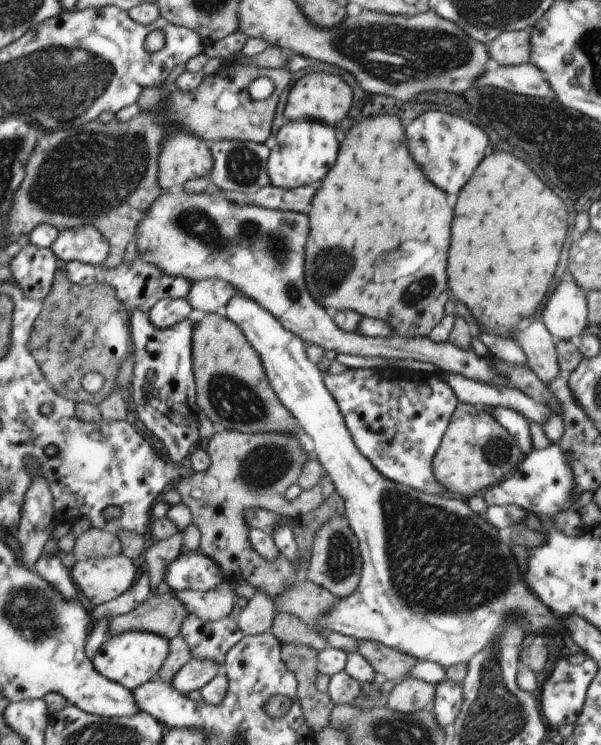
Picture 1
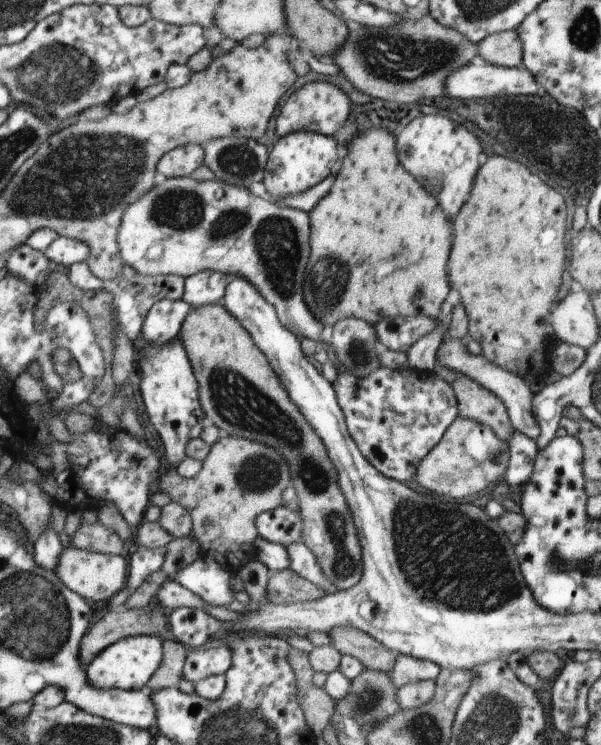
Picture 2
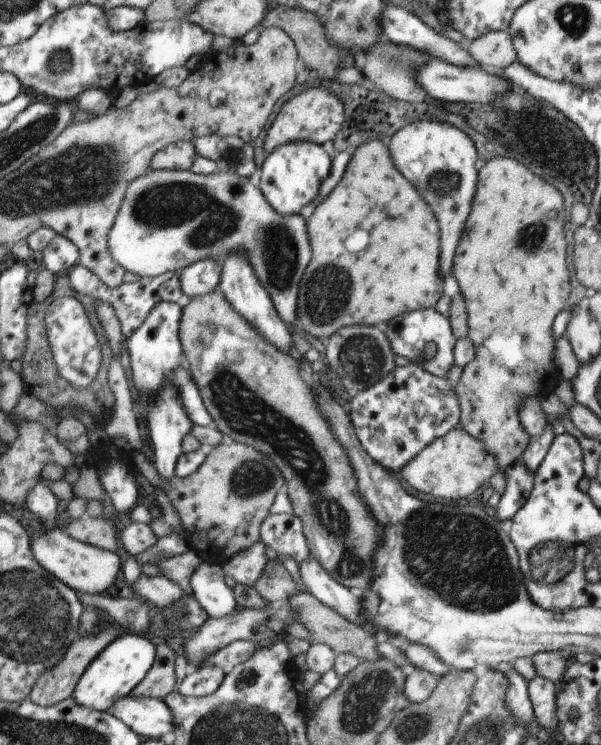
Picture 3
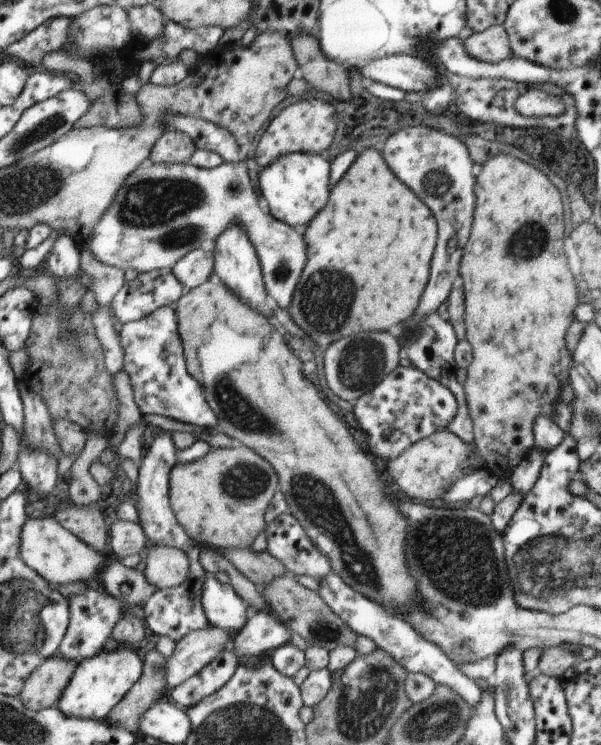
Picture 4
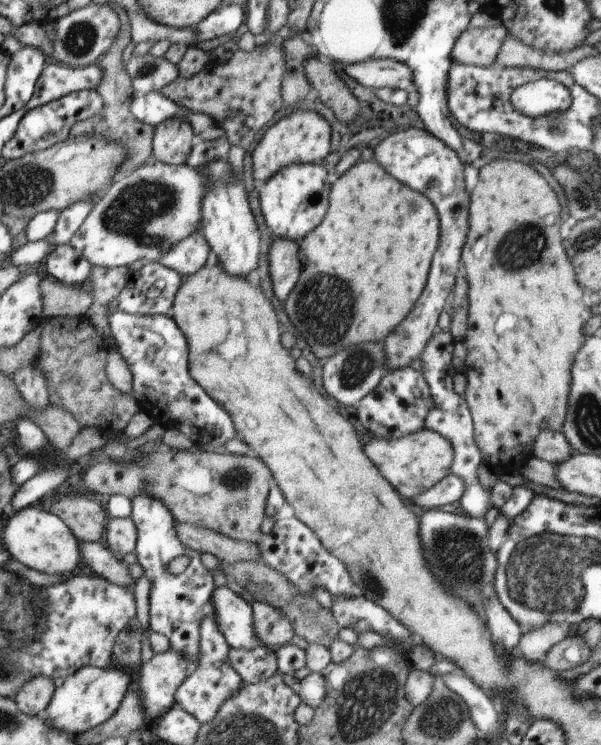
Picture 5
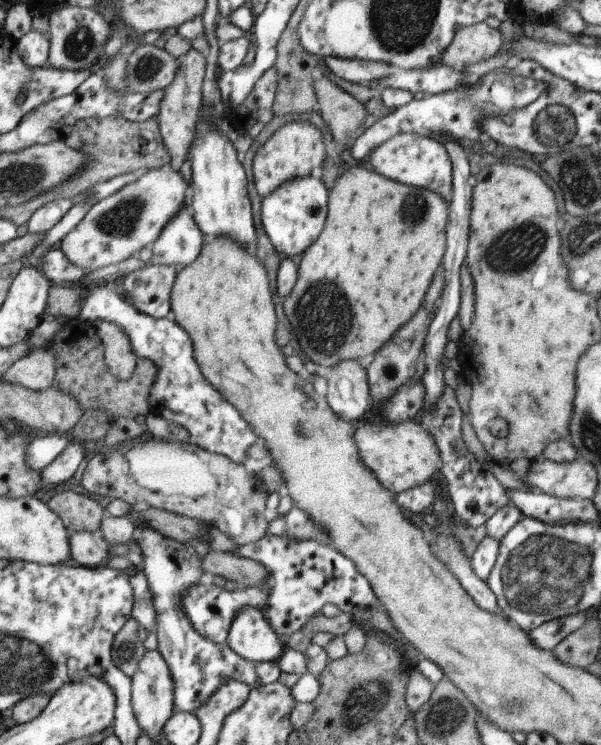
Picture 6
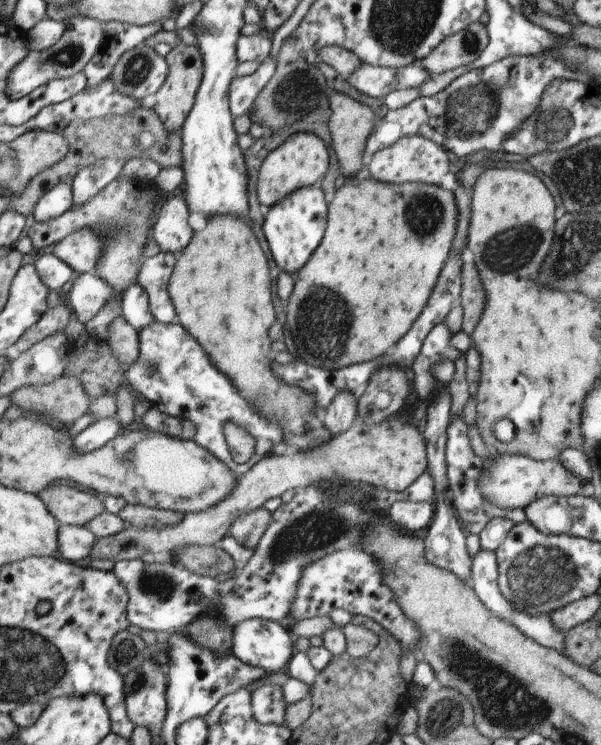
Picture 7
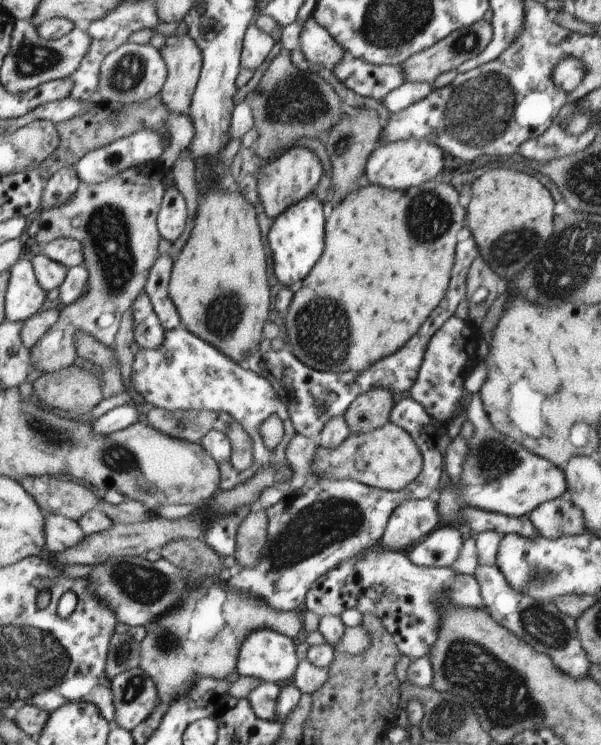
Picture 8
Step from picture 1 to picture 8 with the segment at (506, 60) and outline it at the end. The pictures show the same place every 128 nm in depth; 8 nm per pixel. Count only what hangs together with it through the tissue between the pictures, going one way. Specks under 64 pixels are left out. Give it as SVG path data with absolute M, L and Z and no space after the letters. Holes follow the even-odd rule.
M480 20L472 25L460 28L459 31L452 32L447 38L440 40L431 48L418 52L416 55L408 58L406 62L400 64L403 73L404 83L430 83L433 84L442 74L448 70L457 70L469 59L478 57L488 46L490 46L494 36L494 26L491 22Z

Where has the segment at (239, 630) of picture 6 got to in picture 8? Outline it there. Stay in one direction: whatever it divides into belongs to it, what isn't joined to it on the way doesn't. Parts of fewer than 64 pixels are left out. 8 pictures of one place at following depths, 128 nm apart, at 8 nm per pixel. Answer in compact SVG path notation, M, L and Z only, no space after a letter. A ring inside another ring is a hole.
M267 629L255 631L244 642L239 653L239 677L257 678L261 683L291 684L295 680L295 673L299 669L297 642L282 633Z

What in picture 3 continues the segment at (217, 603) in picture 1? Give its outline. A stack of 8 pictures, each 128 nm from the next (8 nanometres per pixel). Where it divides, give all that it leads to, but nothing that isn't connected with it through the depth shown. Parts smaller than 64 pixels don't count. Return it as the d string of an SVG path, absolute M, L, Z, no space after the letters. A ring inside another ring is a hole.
M142 573L132 584L132 588L125 589L122 586L122 591L122 594L140 597L145 602L152 602L160 610L184 598L184 590L180 588L180 584L176 584L174 580L164 575L149 577Z

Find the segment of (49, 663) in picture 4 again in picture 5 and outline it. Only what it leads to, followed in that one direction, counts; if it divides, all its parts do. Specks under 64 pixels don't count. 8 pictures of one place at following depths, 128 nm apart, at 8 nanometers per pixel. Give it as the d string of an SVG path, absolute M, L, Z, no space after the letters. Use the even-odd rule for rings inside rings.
M48 676L37 677L32 680L16 697L19 708L29 716L36 717L46 714L51 706L58 684L54 678Z

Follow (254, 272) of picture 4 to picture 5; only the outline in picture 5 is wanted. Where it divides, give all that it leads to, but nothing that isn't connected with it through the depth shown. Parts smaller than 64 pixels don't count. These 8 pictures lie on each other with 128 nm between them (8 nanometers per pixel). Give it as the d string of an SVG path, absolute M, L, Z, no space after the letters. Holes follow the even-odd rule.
M212 159L203 165L203 172L211 177L211 192L202 204L201 232L211 245L214 259L230 274L248 278L260 256L260 232L252 210L248 208L248 196L244 192L242 178L231 168L230 162Z

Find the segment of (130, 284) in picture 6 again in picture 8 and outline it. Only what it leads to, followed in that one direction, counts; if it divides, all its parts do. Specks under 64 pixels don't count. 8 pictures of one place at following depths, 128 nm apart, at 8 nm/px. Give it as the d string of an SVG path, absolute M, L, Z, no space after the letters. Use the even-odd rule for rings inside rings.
M162 254L151 269L151 277L145 289L145 294L149 297L154 313L165 331L181 326L179 313L175 305L170 301L168 293L172 268L173 260L168 254Z

